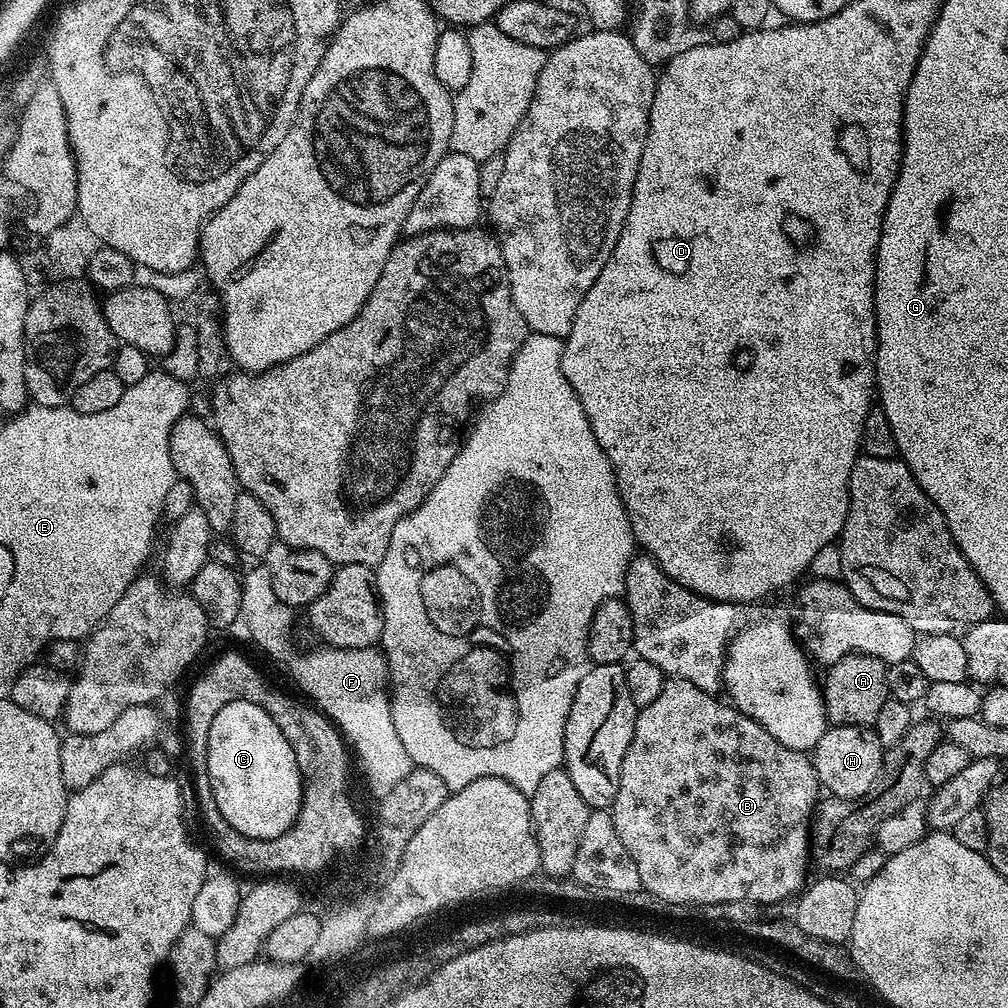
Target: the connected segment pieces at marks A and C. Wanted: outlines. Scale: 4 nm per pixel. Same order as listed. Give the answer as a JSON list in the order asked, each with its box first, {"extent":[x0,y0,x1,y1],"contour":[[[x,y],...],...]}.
[{"extent":[822,652,890,725],"contour":[[[851,652],[838,662],[827,665],[825,676],[822,676],[822,691],[824,693],[824,709],[828,715],[829,725],[862,724],[875,725],[878,712],[890,697],[886,674],[888,665],[878,658],[861,652]]]},{"extent":[206,702,304,840],"contour":[[[252,702],[232,704],[232,708],[221,708],[210,722],[208,735],[208,763],[206,779],[212,787],[212,801],[222,817],[246,838],[273,840],[284,834],[290,822],[300,813],[304,797],[303,782],[299,772],[296,748],[278,722]]]}]

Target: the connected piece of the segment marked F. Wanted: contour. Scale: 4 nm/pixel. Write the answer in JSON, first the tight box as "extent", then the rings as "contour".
{"extent":[288,647,414,794],"contour":[[[319,647],[294,657],[288,668],[297,686],[316,703],[313,705],[339,728],[347,747],[354,753],[355,763],[356,760],[360,763],[369,790],[375,794],[389,792],[412,772],[414,765],[398,738],[398,730],[394,730],[392,705],[386,691],[388,661],[383,651],[375,647]]]}

